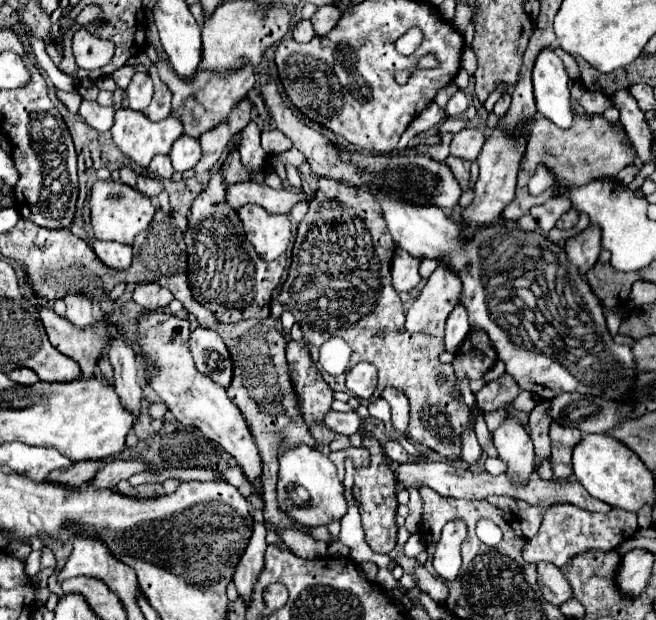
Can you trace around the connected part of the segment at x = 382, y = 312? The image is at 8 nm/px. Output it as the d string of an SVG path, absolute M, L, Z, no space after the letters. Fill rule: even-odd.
M320 178L318 192L310 202L310 210L298 226L292 266L278 300L282 302L284 310L292 312L296 322L302 326L304 340L312 346L314 362L318 362L318 348L322 342L334 336L346 340L352 348L350 368L360 360L368 360L378 368L376 390L394 386L410 398L410 424L406 428L406 436L450 460L460 460L460 432L468 424L468 408L464 402L460 404L450 398L454 370L438 362L438 354L444 350L444 344L422 334L410 334L404 328L404 306L398 292L392 288L390 276L394 248L396 244L384 224L380 206L368 190L352 188L338 180Z

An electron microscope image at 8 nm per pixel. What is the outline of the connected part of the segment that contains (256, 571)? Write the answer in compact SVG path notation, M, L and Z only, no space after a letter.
M254 524L254 534L234 572L236 590L238 590L240 598L244 598L246 604L252 602L256 578L260 576L260 572L264 568L264 552L266 552L266 526Z

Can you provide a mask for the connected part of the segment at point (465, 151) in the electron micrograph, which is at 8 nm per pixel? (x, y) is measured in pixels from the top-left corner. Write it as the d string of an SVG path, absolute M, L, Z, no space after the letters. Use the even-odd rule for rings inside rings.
M468 126L468 128L460 130L458 134L454 134L454 138L452 138L452 142L450 142L450 152L452 152L452 156L456 156L456 158L462 158L462 160L472 162L472 160L478 158L484 140L486 140L486 138L482 136L482 132L480 132L478 128Z

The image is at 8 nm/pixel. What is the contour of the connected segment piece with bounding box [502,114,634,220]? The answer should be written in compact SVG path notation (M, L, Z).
M574 114L572 128L562 130L562 128L556 128L548 118L538 116L532 124L528 146L526 146L526 156L518 172L516 198L504 208L502 216L508 220L518 220L520 216L528 214L532 206L544 204L550 198L550 192L544 192L542 196L532 196L528 194L528 188L526 188L528 180L532 178L540 162L544 162L544 166L552 170L552 174L556 176L562 188L568 188L568 186L580 186L598 176L616 176L622 168L632 164L632 160L634 160L634 152L630 146L630 138L626 136L626 130L620 122L610 124L602 114L590 114L590 116Z

